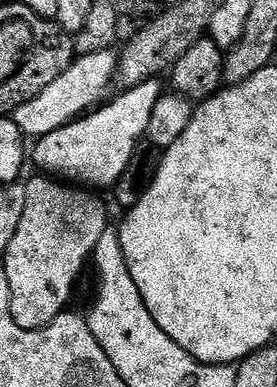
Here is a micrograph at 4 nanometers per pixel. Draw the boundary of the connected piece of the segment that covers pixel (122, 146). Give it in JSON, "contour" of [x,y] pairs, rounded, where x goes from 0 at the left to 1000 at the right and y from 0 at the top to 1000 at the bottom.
{"contour":[[[534,204],[440,233],[426,256],[397,253],[375,271],[296,297],[289,307],[267,307],[242,326],[144,351],[123,367],[134,372],[112,380],[112,421],[166,455],[307,488],[404,486],[498,398],[495,367],[527,357],[538,305],[588,243],[574,217],[567,204]]]}

